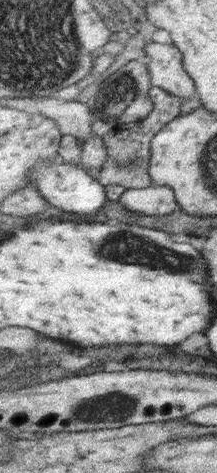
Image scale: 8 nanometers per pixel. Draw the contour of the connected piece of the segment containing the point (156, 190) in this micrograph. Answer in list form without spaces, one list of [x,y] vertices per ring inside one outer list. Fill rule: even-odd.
[[[153,185],[145,189],[127,189],[119,204],[136,215],[171,215],[181,210],[176,190],[168,185]]]

